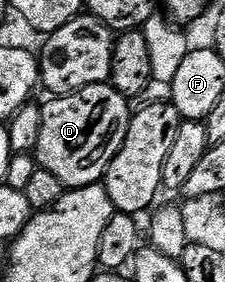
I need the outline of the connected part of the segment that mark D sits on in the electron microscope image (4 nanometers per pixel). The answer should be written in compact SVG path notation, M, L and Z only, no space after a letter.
M100 83L77 91L74 95L53 97L48 101L50 103L44 104L41 112L41 132L39 133L39 145L35 152L38 164L44 170L55 173L55 177L59 177L59 181L69 189L101 183L115 153L119 153L119 149L127 137L131 118L130 100L117 92L109 83Z

